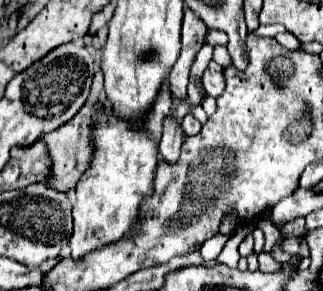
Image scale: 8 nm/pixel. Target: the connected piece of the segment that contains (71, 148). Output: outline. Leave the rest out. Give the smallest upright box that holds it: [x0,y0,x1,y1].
[44,103,100,191]

